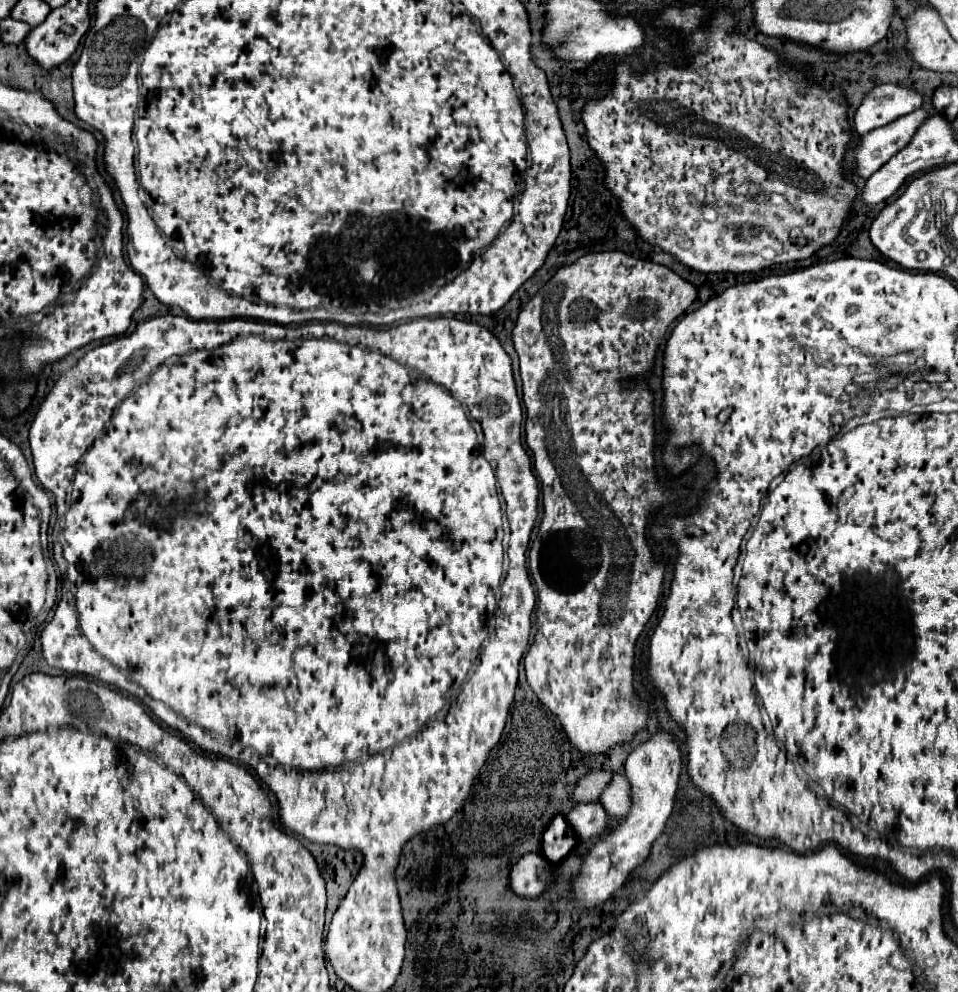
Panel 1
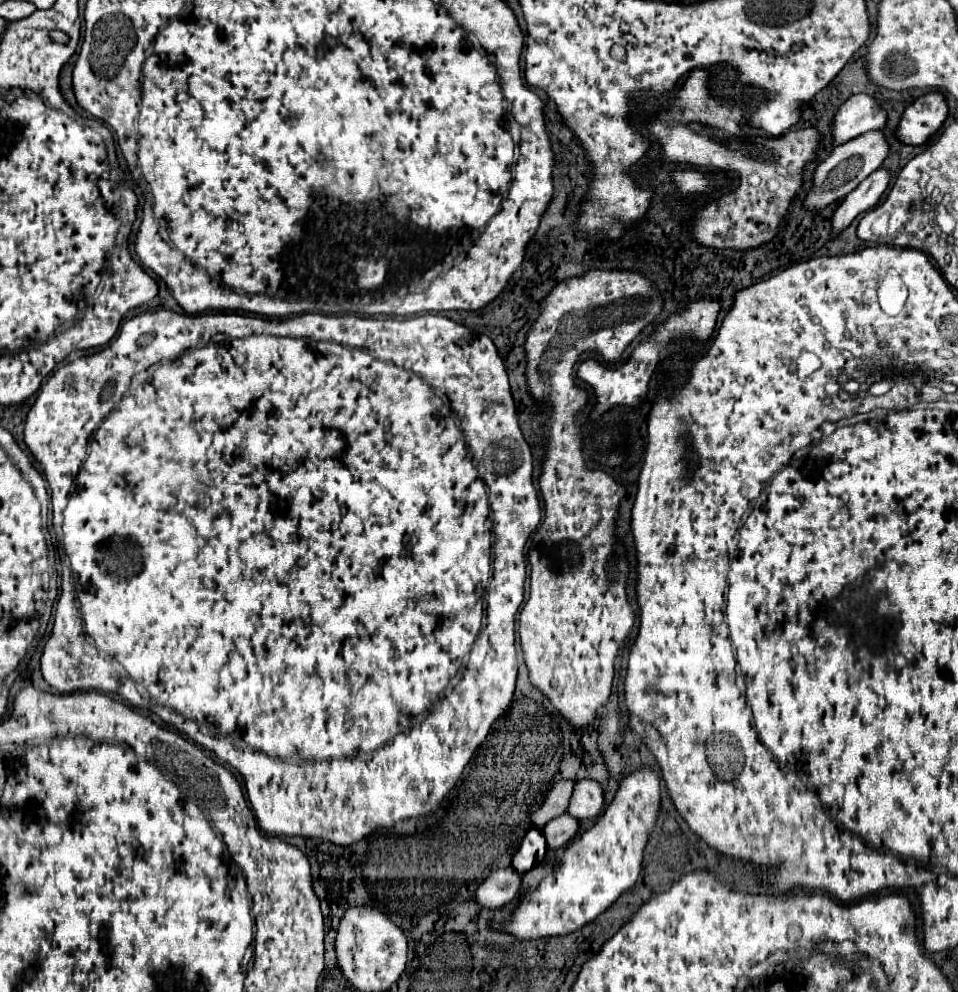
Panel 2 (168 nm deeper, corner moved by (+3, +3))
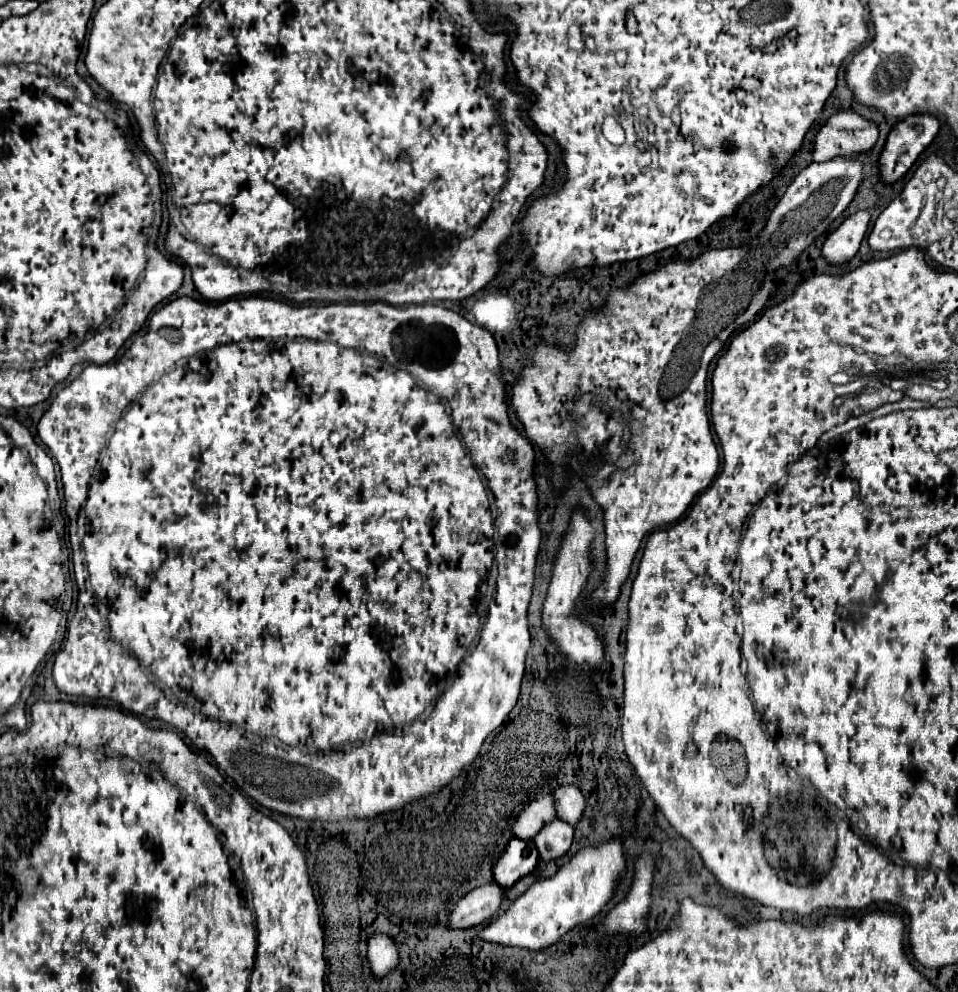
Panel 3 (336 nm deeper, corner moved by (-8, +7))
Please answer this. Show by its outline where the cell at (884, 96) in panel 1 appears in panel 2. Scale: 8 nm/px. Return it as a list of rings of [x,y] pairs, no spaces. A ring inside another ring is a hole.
[[[852,95],[844,101],[832,119],[832,143],[842,145],[866,131],[882,129],[886,111],[870,95]]]

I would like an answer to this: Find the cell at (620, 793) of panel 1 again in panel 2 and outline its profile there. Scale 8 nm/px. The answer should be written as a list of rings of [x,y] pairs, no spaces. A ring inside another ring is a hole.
[[[582,779],[582,781],[576,781],[574,795],[566,811],[578,821],[596,819],[596,815],[602,811],[602,803],[604,803],[602,787],[592,779]]]

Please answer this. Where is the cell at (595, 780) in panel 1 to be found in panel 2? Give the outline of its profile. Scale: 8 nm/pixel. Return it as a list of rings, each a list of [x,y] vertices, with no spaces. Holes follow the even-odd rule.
[[[558,781],[546,795],[546,799],[542,801],[542,805],[538,807],[538,811],[532,815],[532,827],[542,829],[548,821],[560,817],[562,813],[566,813],[570,795],[574,789],[574,781]]]

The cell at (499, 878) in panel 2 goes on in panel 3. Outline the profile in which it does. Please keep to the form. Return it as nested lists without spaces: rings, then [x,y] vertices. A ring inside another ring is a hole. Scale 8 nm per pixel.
[[[497,883],[481,885],[477,889],[469,891],[457,903],[453,915],[449,917],[449,925],[457,927],[457,929],[481,925],[499,911],[499,905],[503,903],[503,899],[505,899],[505,889],[499,887]]]

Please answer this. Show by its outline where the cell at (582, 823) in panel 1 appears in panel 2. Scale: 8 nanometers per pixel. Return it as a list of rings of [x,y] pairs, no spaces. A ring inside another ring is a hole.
[[[560,815],[558,819],[552,819],[542,829],[542,835],[546,835],[546,849],[556,851],[556,849],[566,847],[566,843],[574,839],[576,831],[578,831],[578,821],[574,817]]]

